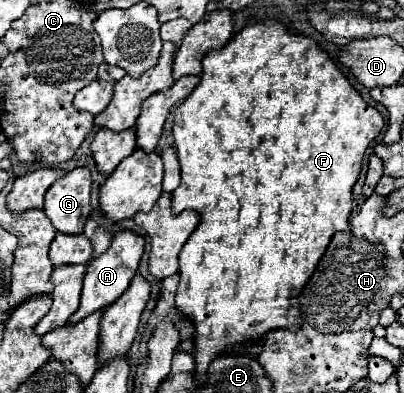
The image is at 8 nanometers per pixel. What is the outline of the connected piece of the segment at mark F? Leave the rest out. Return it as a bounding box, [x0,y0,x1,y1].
[173,19,383,377]

